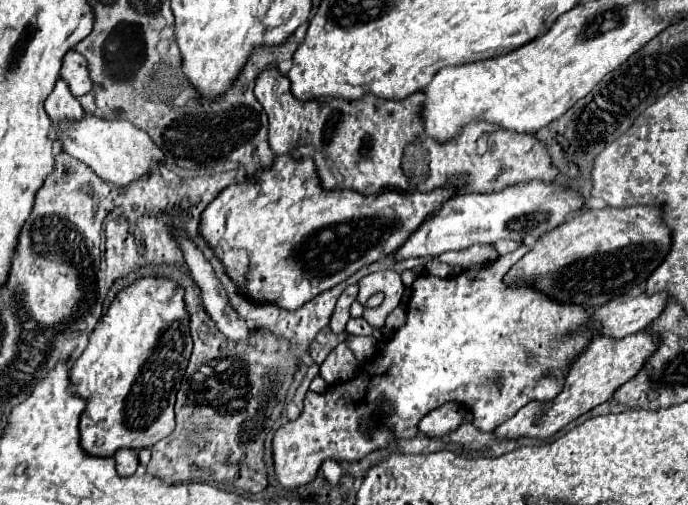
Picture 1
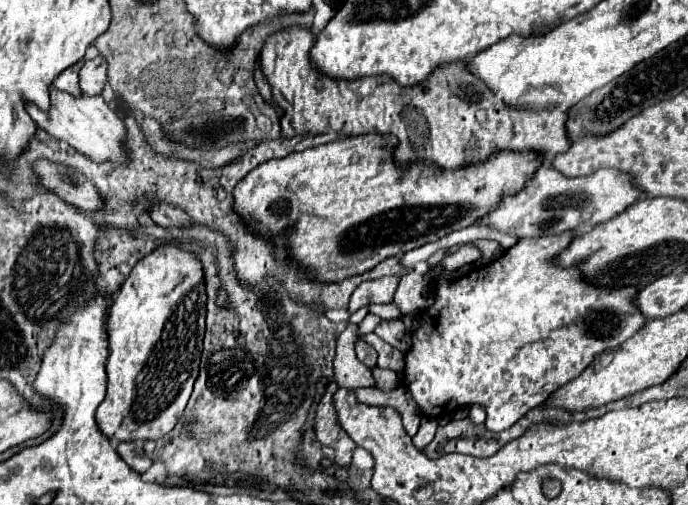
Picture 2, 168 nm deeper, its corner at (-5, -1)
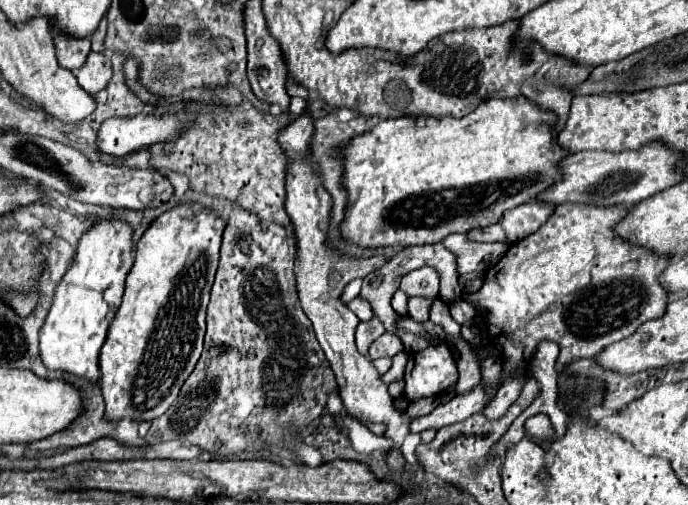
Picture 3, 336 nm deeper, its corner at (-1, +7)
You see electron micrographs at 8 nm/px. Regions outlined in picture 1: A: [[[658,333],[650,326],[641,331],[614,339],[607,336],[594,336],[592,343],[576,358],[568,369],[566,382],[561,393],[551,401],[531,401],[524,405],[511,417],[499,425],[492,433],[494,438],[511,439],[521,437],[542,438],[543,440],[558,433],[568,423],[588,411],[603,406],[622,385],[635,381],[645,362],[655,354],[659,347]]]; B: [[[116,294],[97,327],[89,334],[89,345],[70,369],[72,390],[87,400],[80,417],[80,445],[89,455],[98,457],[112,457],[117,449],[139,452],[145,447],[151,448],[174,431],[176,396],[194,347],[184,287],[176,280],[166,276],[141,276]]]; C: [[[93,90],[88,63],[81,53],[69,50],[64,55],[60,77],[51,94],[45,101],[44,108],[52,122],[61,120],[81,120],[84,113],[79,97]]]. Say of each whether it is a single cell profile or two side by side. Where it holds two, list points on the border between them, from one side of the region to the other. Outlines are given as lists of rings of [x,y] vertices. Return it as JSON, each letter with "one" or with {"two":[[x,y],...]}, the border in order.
{"A":"one","B":"one","C":{"two":[[60,77],[67,83],[70,92],[77,98]]}}

